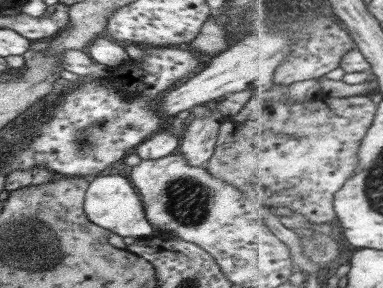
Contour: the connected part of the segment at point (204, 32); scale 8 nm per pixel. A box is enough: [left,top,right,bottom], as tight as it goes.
[186,19,229,58]

